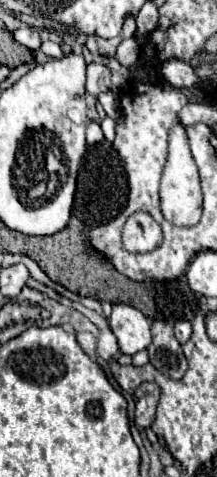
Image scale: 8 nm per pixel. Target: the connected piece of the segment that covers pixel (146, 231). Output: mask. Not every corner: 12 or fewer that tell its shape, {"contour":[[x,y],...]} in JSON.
{"contour":[[132,213],[122,231],[128,253],[146,255],[162,243],[148,213]]}

